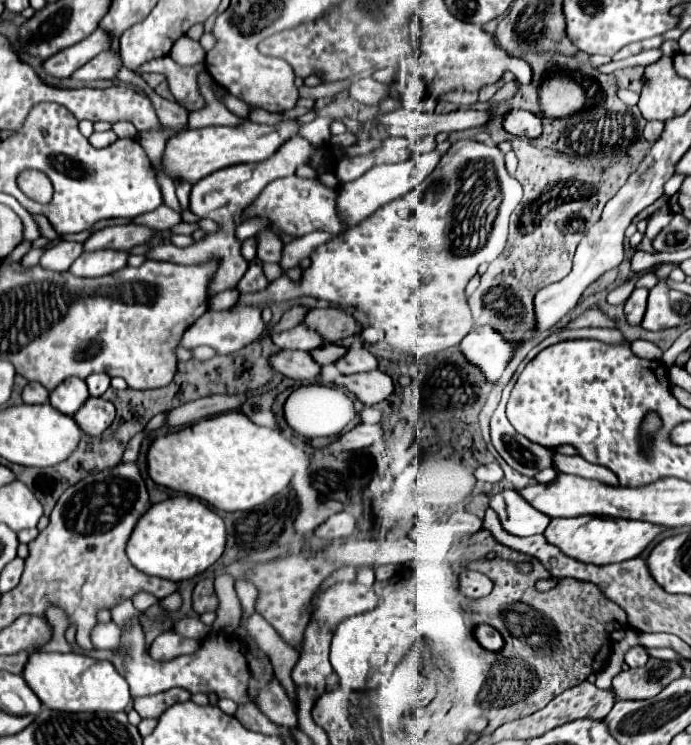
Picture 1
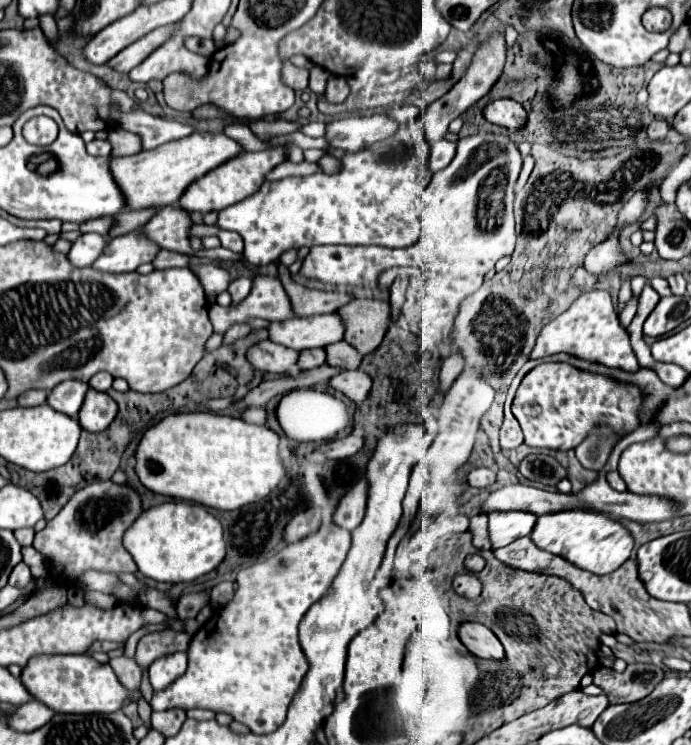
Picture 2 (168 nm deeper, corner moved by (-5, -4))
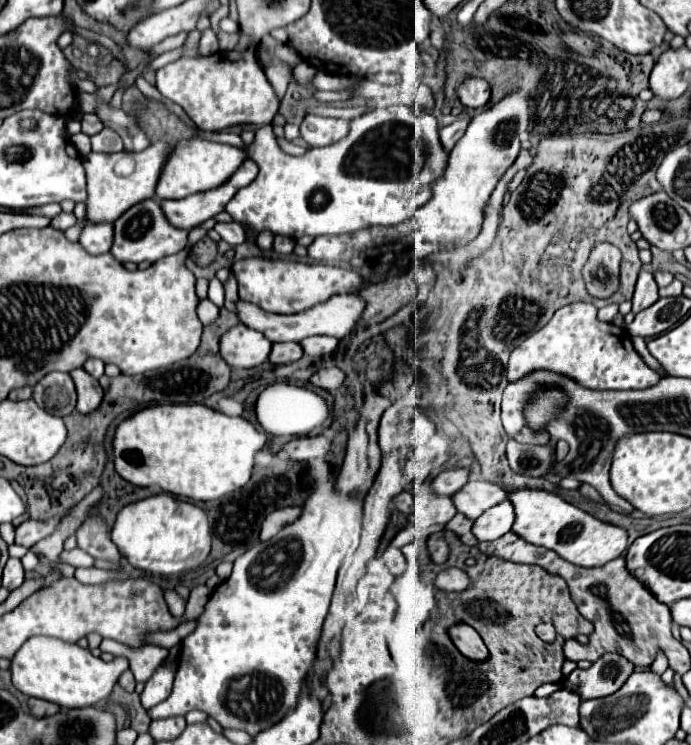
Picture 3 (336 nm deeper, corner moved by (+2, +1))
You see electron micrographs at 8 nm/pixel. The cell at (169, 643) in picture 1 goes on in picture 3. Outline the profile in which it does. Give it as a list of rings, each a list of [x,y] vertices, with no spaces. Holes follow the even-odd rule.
[[[159,666],[157,672],[147,680],[147,686],[141,694],[141,704],[143,704],[145,710],[157,706],[159,702],[163,702],[171,694],[173,676],[175,676],[175,668]]]

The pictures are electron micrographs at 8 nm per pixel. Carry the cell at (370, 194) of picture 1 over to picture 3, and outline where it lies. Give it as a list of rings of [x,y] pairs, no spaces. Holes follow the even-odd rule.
[[[459,118],[459,120],[455,120],[453,124],[449,124],[449,126],[445,126],[445,128],[439,130],[441,144],[443,144],[443,148],[445,148],[447,152],[449,152],[449,150],[455,146],[455,142],[465,134],[469,122],[471,122],[471,118]]]

